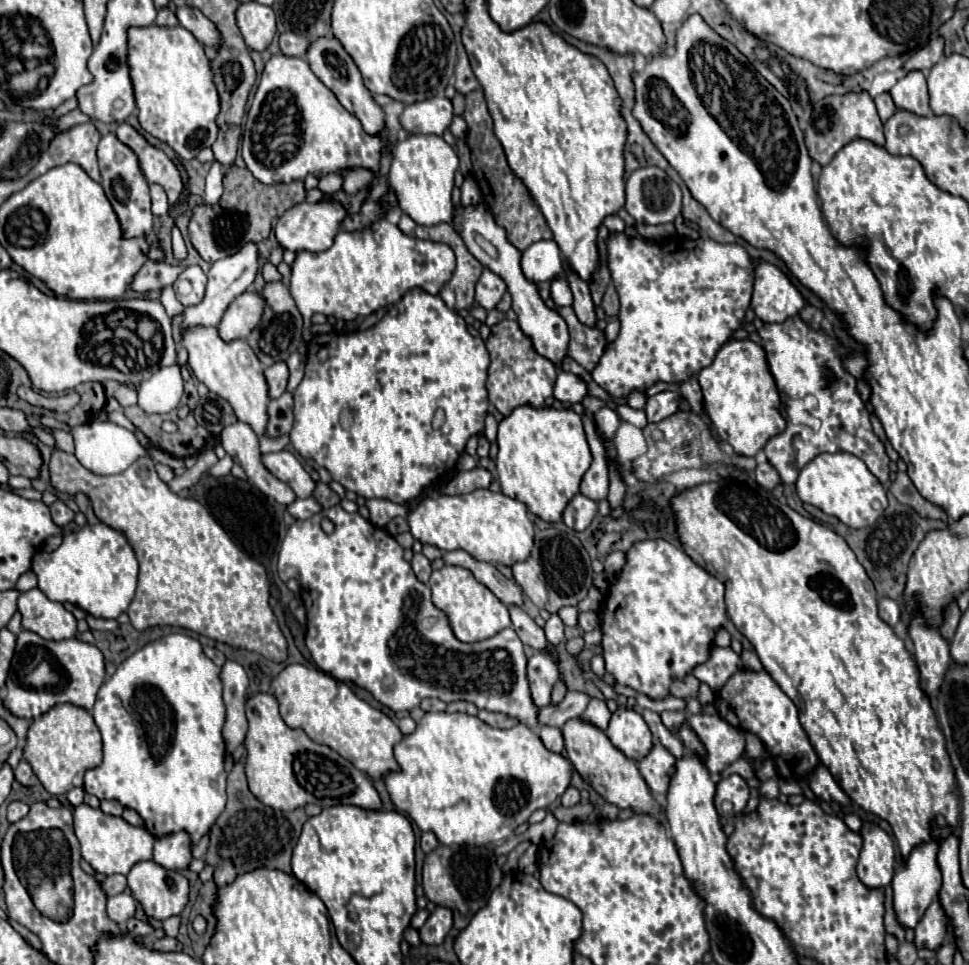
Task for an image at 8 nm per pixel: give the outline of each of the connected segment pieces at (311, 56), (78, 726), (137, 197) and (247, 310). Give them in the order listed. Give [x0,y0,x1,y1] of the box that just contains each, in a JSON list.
[[307,37,385,135],[23,705,103,797],[97,133,153,239],[217,293,261,343]]

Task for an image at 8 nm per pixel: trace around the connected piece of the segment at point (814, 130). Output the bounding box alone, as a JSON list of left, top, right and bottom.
[805,93,885,167]

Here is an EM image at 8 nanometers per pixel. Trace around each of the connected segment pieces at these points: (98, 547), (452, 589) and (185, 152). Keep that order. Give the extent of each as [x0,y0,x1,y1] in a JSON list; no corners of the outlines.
[[33,525,137,619],[429,565,511,643],[127,25,219,161]]

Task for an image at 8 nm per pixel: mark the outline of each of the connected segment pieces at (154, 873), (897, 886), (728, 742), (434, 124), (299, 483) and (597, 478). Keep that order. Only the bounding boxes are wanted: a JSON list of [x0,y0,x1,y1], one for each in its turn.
[[127,861,189,921],[893,843,941,929],[685,713,745,777],[399,97,453,135],[261,451,315,497],[572,404,609,503]]

